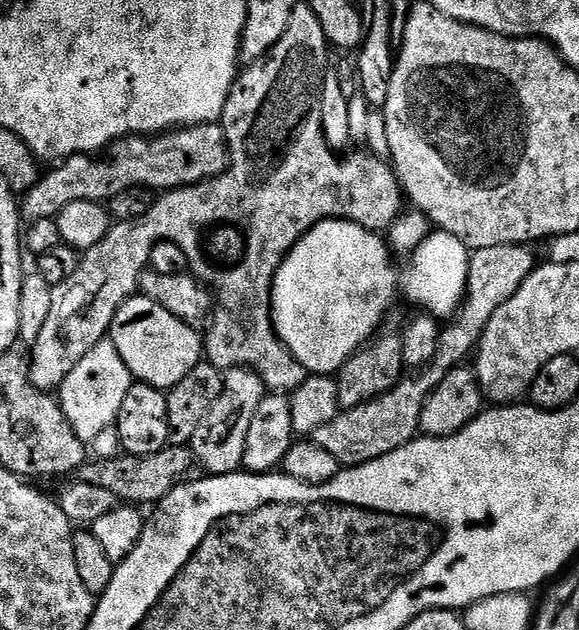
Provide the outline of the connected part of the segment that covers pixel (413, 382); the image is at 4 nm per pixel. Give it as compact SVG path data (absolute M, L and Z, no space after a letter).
M519 243L493 245L490 249L471 252L468 256L468 288L464 301L451 322L441 330L438 353L434 353L432 362L401 379L393 391L387 391L382 397L366 405L341 410L334 421L321 425L318 433L311 435L311 442L316 443L318 449L326 449L333 457L338 457L345 468L350 468L360 467L378 457L386 457L386 453L394 453L394 449L402 449L402 445L417 438L421 434L422 409L434 389L442 385L446 373L461 366L467 360L464 358L467 355L469 358L475 352L492 314L502 309L502 305L506 305L506 301L510 301L510 297L522 289L522 281L526 281L526 277L536 270L538 260L532 251L535 250L531 246Z

